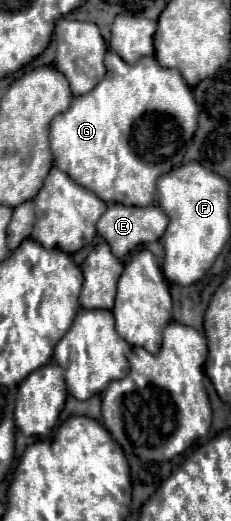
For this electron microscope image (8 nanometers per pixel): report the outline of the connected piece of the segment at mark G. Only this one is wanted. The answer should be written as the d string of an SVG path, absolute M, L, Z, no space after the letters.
M107 52L105 68L105 78L91 92L77 96L69 110L51 122L49 140L55 166L67 172L77 184L83 184L83 188L95 192L103 202L149 206L155 200L157 178L183 162L185 148L191 144L197 128L197 102L181 74L161 68L153 56L145 56L131 66L115 52Z

